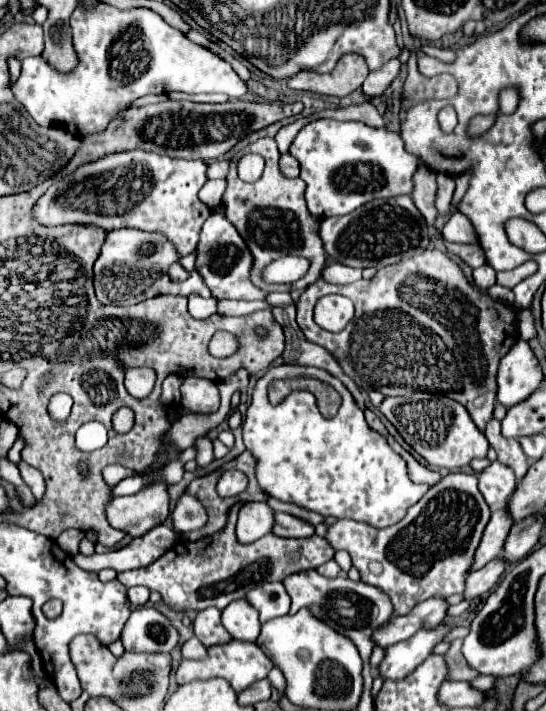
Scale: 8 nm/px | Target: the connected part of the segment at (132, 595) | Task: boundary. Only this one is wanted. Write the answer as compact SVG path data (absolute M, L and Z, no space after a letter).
M142 586L128 588L128 598L130 598L130 604L132 606L146 606L148 604L148 598L150 598L150 590L148 588L142 588Z

